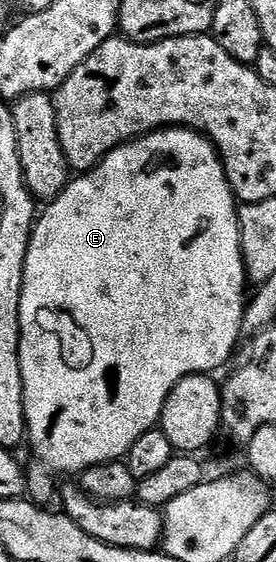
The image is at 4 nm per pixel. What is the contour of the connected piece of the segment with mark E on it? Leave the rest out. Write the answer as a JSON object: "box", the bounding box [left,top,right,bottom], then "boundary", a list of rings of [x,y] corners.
{"box":[19,128,249,507],"boundary":[[[160,128],[157,132],[151,132],[148,136],[139,136],[135,140],[128,140],[126,144],[115,148],[107,156],[103,157],[94,168],[89,171],[76,175],[74,179],[64,188],[63,193],[46,205],[42,209],[41,215],[35,221],[35,228],[31,231],[31,245],[29,254],[25,258],[25,282],[21,290],[21,342],[19,343],[19,361],[21,362],[21,378],[23,379],[23,405],[25,406],[25,418],[27,419],[27,440],[31,444],[31,452],[39,456],[39,464],[29,468],[28,499],[39,507],[50,507],[53,496],[57,494],[57,478],[54,472],[72,472],[78,474],[86,470],[89,466],[104,464],[110,460],[123,460],[128,450],[151,428],[159,423],[159,417],[163,415],[163,407],[177,382],[181,382],[190,376],[200,374],[215,374],[215,371],[226,362],[230,361],[236,355],[237,345],[240,343],[239,336],[243,332],[243,311],[247,309],[249,299],[249,281],[246,276],[246,265],[243,263],[243,241],[239,231],[239,214],[237,211],[237,201],[235,195],[231,192],[229,182],[225,178],[223,163],[219,161],[219,154],[215,151],[211,141],[202,136],[200,132],[192,132],[190,128]]]}

